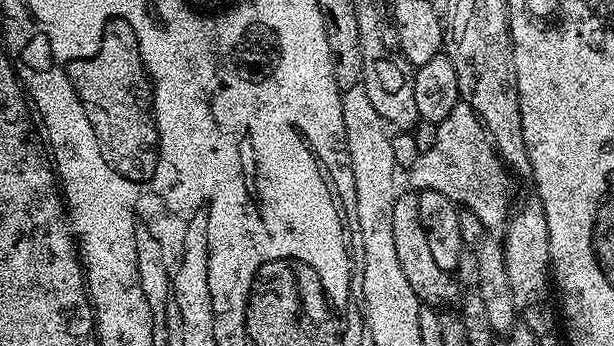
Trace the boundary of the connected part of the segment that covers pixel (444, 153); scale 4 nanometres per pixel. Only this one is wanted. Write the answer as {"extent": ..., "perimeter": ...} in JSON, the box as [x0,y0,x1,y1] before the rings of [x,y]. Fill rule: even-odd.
{"extent":[408,101,515,229],"perimeter":[[[461,101],[456,105],[456,109],[452,109],[452,113],[448,113],[448,117],[444,117],[444,121],[438,124],[436,145],[432,145],[432,149],[421,152],[414,166],[408,170],[408,176],[410,176],[411,185],[409,186],[411,188],[417,189],[419,192],[444,193],[444,197],[457,203],[459,208],[476,213],[476,217],[480,217],[480,221],[484,221],[484,225],[488,229],[505,228],[512,214],[512,208],[515,206],[513,183],[515,180],[512,178],[511,172],[502,162],[490,139],[490,134],[486,131],[486,126],[478,120],[477,113],[467,103]]]}

